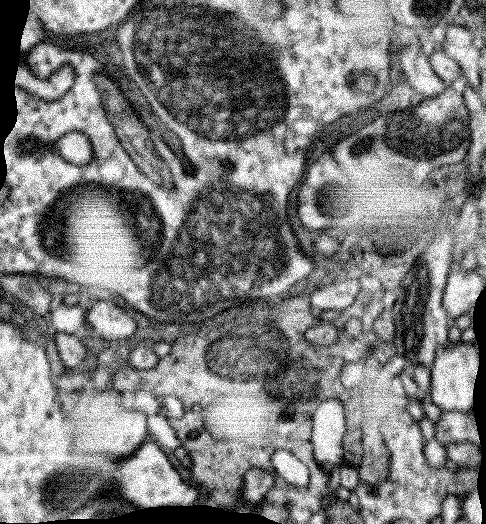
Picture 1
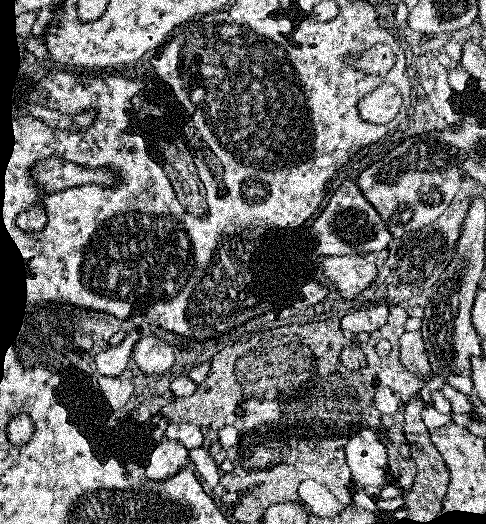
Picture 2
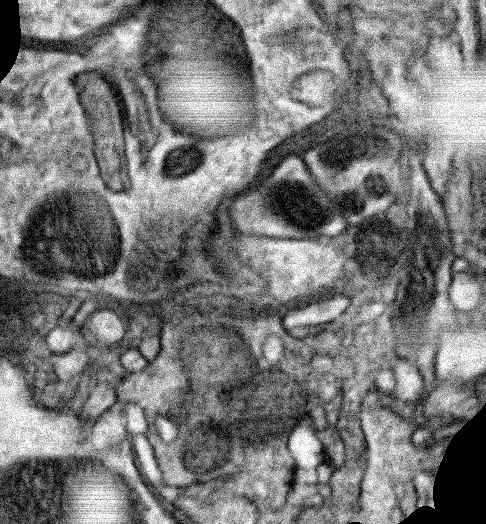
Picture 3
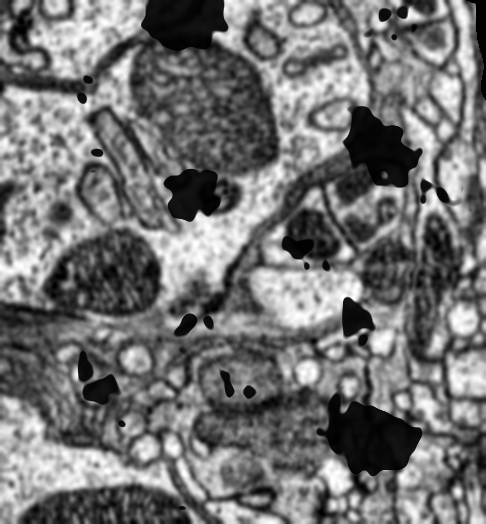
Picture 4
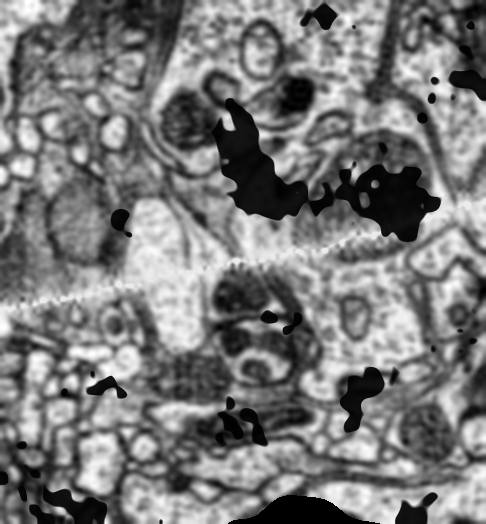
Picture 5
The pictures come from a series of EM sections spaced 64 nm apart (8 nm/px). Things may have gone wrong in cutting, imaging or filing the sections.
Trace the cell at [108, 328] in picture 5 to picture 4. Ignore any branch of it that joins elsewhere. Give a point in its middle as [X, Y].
[338, 353]

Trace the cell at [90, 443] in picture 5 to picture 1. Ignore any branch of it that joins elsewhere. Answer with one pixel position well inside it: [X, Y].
[458, 379]

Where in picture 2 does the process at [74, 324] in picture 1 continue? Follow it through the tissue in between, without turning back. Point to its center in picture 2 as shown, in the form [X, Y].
[111, 362]

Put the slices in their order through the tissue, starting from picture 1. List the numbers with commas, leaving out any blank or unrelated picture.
1, 2, 3, 4, 5

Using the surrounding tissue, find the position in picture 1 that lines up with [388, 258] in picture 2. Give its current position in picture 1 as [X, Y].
[362, 235]

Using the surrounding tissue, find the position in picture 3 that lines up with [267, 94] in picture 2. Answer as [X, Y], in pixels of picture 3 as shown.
[225, 69]

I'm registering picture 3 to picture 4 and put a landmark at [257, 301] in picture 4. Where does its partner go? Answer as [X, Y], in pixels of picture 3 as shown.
[218, 270]

